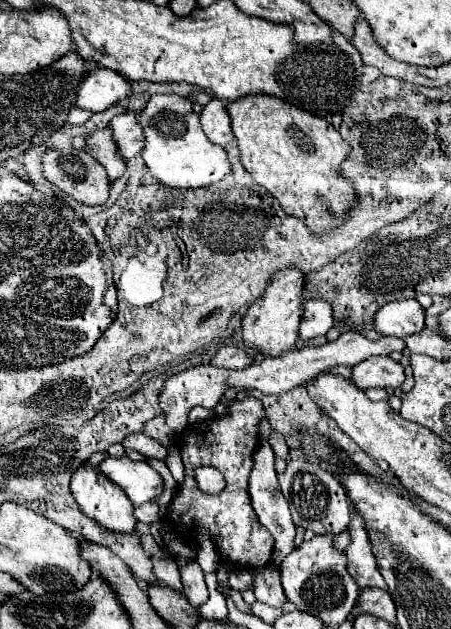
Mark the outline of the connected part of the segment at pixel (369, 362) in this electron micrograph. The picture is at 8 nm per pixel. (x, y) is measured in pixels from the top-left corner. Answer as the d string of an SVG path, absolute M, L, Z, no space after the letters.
M369 357L353 365L351 379L357 387L399 387L405 381L403 367L389 357Z

